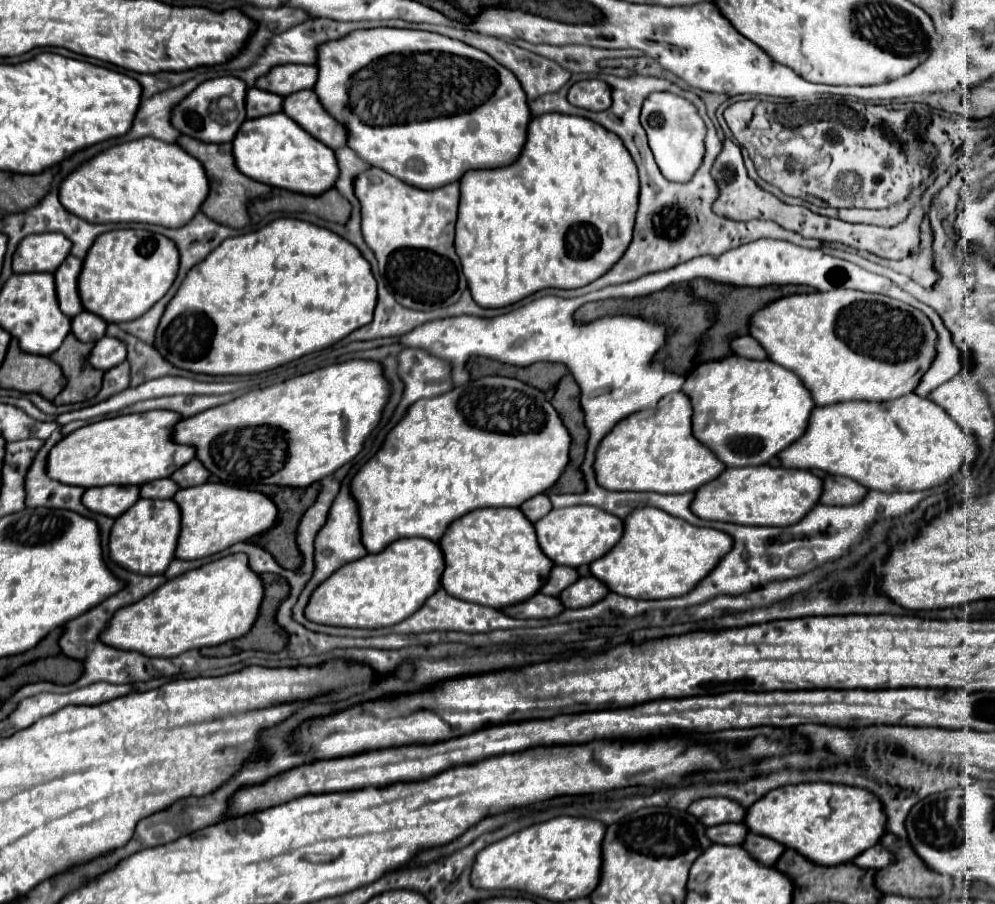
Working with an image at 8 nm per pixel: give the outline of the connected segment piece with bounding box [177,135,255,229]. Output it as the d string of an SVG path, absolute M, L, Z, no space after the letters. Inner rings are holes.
M181 135L177 139L177 145L181 145L181 149L185 149L189 155L197 157L209 177L209 195L207 199L203 201L201 205L201 211L205 215L209 215L213 221L217 223L223 223L227 225L227 219L229 219L229 225L227 227L233 227L233 229L239 229L239 227L245 227L249 223L249 215L247 215L247 189L251 183L255 183L253 179L245 177L243 173L237 171L235 167L235 161L233 161L233 155L231 155L231 143L223 143L223 145L211 145L211 143L201 143L201 141L193 141L191 137L185 137Z

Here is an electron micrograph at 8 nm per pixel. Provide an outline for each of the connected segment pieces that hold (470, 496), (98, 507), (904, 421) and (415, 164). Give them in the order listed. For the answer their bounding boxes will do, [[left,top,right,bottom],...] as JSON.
[[351,377,571,553],[83,485,139,517],[781,393,979,491],[313,29,531,189]]

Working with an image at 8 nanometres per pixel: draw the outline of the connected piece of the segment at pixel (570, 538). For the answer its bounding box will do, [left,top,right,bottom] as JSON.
[535,505,625,568]

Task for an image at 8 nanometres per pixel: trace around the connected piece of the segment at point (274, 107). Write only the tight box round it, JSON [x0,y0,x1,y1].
[245,87,283,119]

